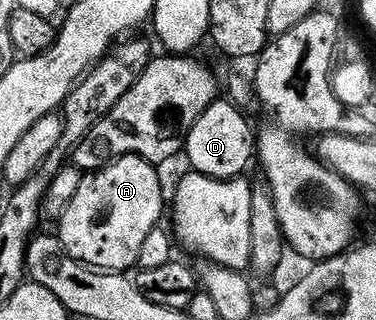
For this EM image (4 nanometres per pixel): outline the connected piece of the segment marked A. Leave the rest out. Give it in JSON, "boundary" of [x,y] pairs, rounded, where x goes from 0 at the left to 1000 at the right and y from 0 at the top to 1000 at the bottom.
{"boundary":[[[316,484],[263,534],[221,544],[191,628],[181,628],[149,697],[149,731],[176,791],[253,841],[324,853],[354,838],[383,741],[428,688],[420,681],[431,672],[431,572],[420,534],[383,491]]]}

